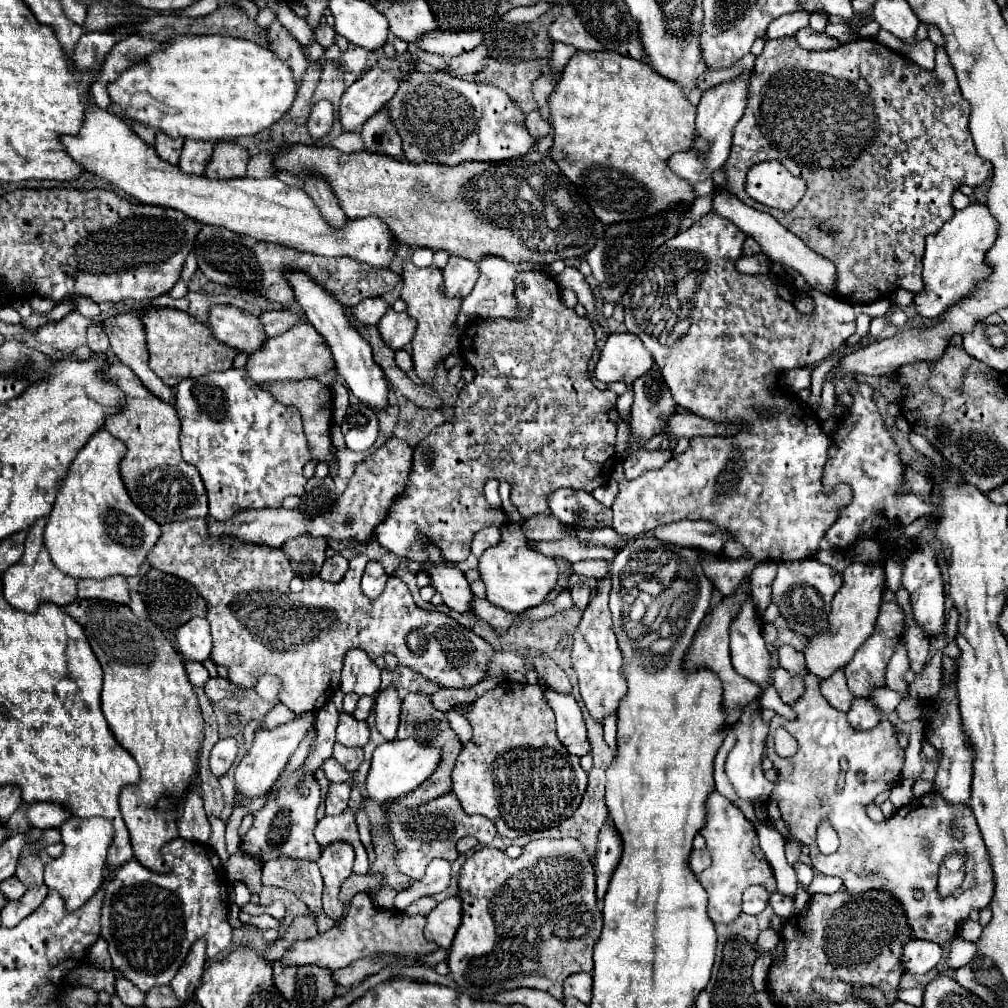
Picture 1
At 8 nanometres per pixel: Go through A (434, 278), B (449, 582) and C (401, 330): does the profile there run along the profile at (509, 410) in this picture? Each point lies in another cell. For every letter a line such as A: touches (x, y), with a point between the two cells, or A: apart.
A: touches (458, 342)
B: touches (438, 550)
C: apart

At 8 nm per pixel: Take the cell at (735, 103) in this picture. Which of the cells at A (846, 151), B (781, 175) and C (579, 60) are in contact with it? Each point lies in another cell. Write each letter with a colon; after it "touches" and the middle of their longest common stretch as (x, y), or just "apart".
A: touches (739, 118)
B: apart
C: touches (684, 151)

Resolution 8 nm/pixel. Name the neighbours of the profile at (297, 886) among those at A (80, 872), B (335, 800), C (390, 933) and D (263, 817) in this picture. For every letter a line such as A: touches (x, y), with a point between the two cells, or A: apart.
A: apart
B: apart
C: touches (324, 931)
D: touches (290, 857)

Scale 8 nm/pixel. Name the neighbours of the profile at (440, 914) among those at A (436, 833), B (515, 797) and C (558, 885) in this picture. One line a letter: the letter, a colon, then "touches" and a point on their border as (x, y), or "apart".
A: apart
B: apart
C: touches (460, 921)

